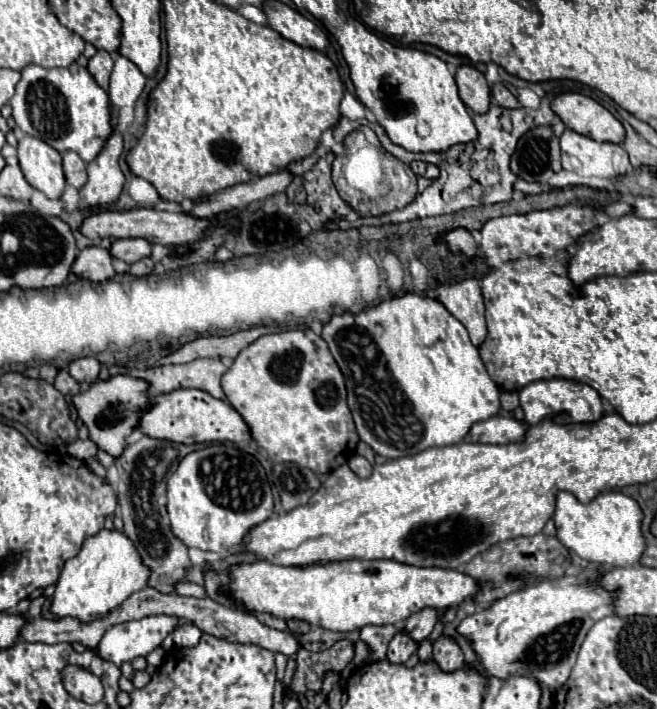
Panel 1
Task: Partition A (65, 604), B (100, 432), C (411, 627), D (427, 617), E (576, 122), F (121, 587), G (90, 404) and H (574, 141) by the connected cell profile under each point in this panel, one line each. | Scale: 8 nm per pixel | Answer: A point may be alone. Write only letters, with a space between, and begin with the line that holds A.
A F
B G
C D
E
H

